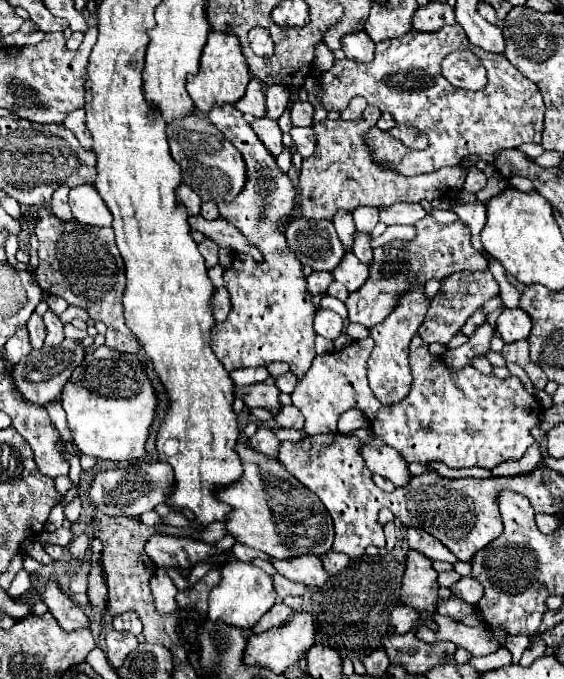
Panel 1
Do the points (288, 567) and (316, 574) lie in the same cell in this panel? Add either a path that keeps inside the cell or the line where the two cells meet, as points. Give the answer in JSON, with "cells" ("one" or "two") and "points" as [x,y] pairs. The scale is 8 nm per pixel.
{"cells":"one","points":[[302,572]]}

